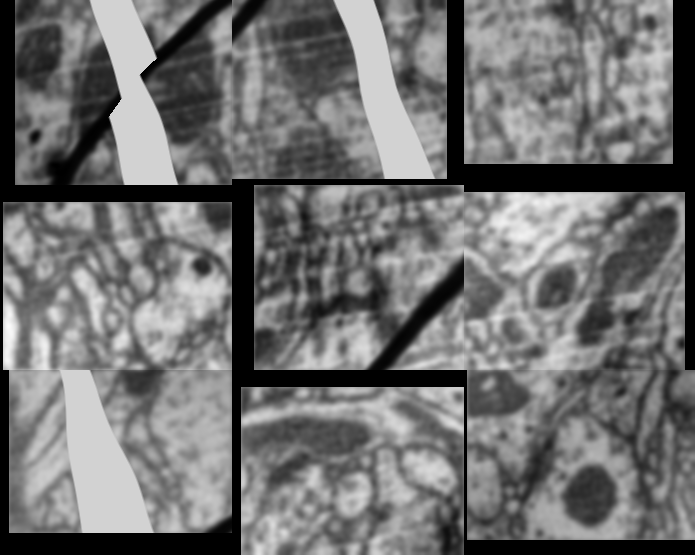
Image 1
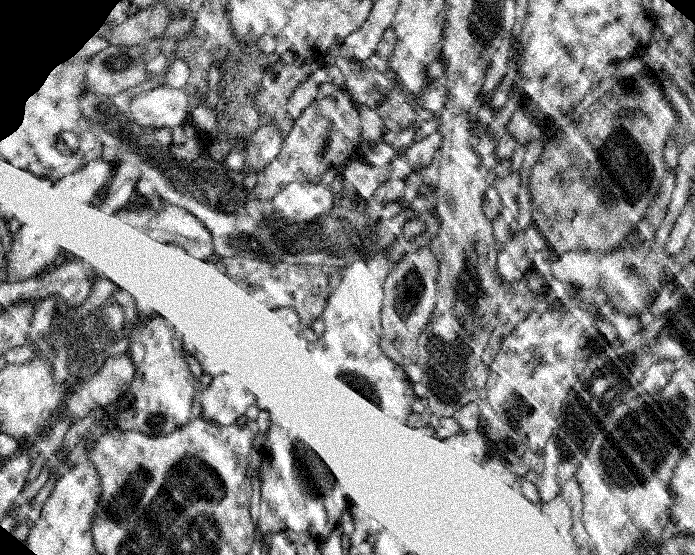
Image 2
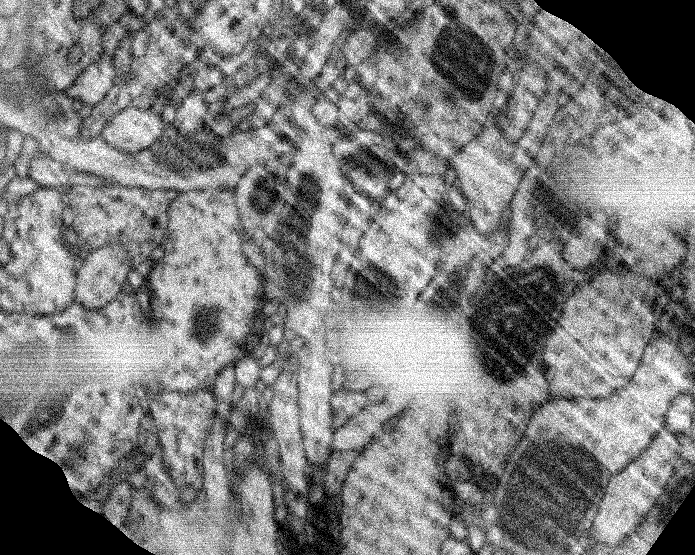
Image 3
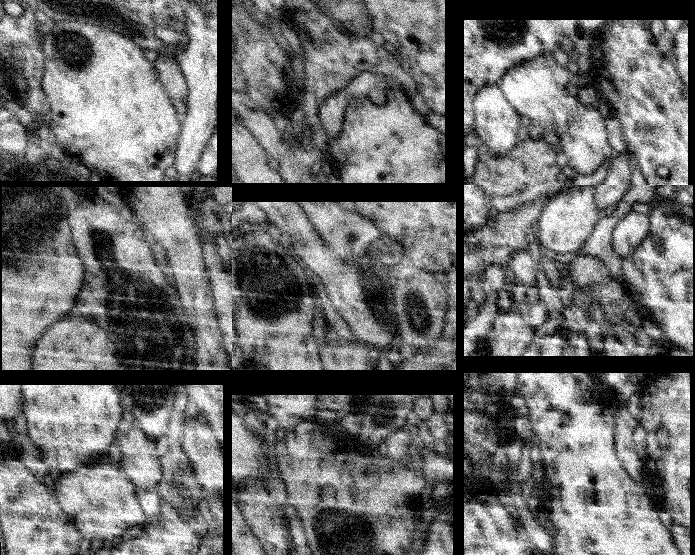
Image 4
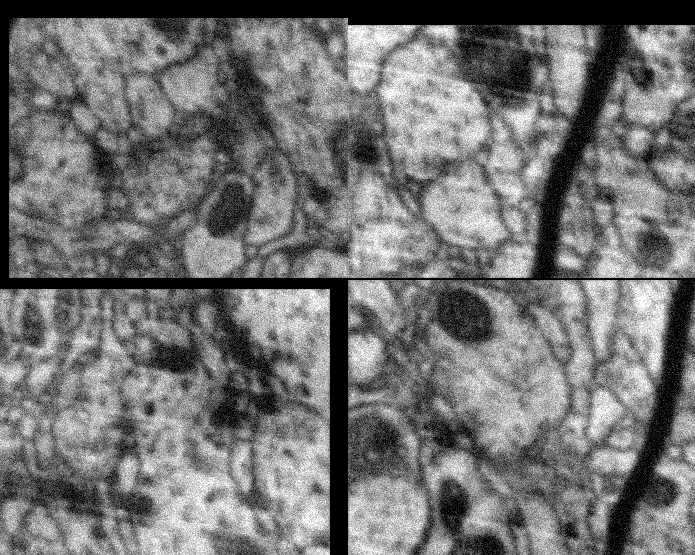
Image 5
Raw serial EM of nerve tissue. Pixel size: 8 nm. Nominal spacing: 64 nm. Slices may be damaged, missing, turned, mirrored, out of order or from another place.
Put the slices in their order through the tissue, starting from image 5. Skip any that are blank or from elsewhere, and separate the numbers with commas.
5, 4, 3, 1, 2

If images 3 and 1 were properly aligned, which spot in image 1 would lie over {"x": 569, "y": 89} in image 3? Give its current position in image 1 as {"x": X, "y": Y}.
{"x": 262, "y": 132}

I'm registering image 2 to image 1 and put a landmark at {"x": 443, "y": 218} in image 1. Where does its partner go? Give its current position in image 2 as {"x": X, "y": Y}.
{"x": 549, "y": 245}

